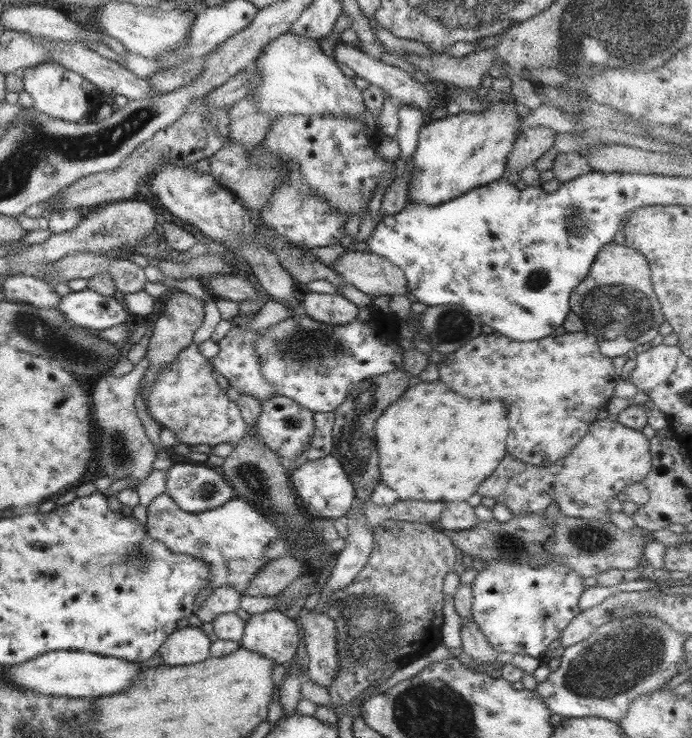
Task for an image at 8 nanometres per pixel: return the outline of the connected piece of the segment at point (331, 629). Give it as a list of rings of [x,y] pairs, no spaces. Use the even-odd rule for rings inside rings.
[[[302,609],[295,619],[304,637],[309,657],[308,677],[314,684],[328,688],[338,672],[338,655],[336,652],[335,622],[325,612]]]

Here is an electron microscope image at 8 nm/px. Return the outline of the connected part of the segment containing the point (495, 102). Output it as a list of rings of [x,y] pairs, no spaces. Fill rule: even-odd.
[[[491,97],[487,104],[487,109],[477,113],[462,112],[442,119],[428,119],[420,129],[417,149],[412,155],[414,169],[408,203],[422,203],[430,206],[442,204],[463,196],[473,189],[491,184],[503,176],[507,168],[509,152],[522,133],[519,128],[524,113],[507,98]]]

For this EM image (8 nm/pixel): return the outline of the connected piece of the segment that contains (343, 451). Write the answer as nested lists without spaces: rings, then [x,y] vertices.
[[[397,368],[388,374],[373,376],[356,385],[346,401],[336,409],[336,423],[332,431],[332,452],[347,472],[348,478],[352,481],[355,490],[355,498],[371,498],[371,492],[380,481],[380,470],[378,470],[378,448],[376,448],[376,434],[374,426],[378,416],[384,414],[384,410],[396,402],[402,392],[413,382],[412,376],[406,374],[401,368]]]

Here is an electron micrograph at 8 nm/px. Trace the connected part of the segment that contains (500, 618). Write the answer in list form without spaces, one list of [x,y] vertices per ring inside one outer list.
[[[554,560],[545,562],[539,567],[514,561],[489,561],[471,584],[473,592],[471,618],[476,621],[487,642],[496,652],[510,652],[540,659],[548,646],[557,638],[561,638],[563,630],[581,611],[579,598],[585,591],[584,579],[572,568]]]

